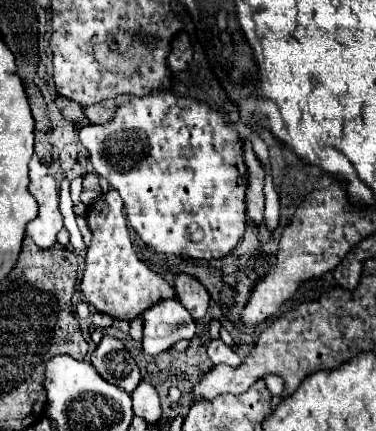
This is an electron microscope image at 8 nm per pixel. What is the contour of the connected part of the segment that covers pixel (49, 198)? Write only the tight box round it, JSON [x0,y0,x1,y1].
[26,175,64,247]

